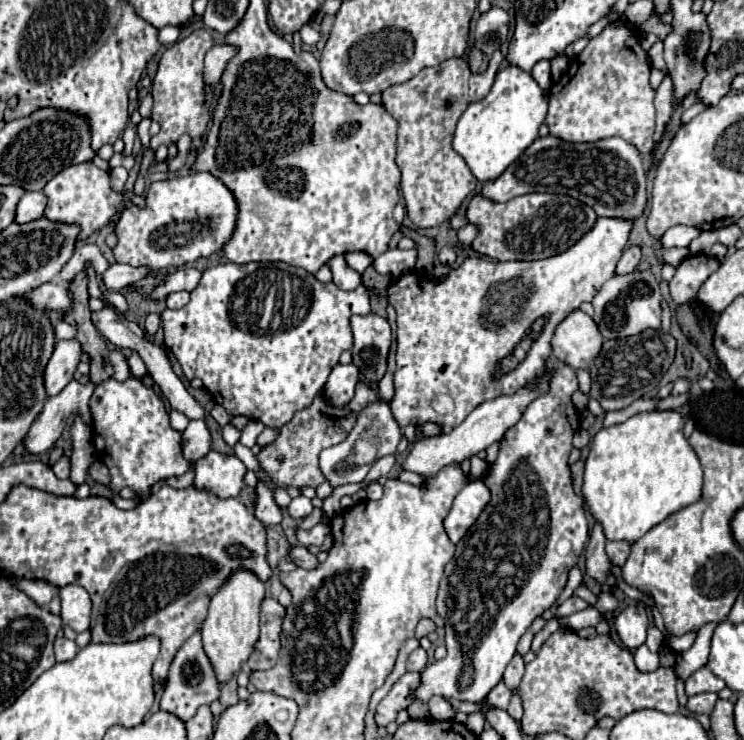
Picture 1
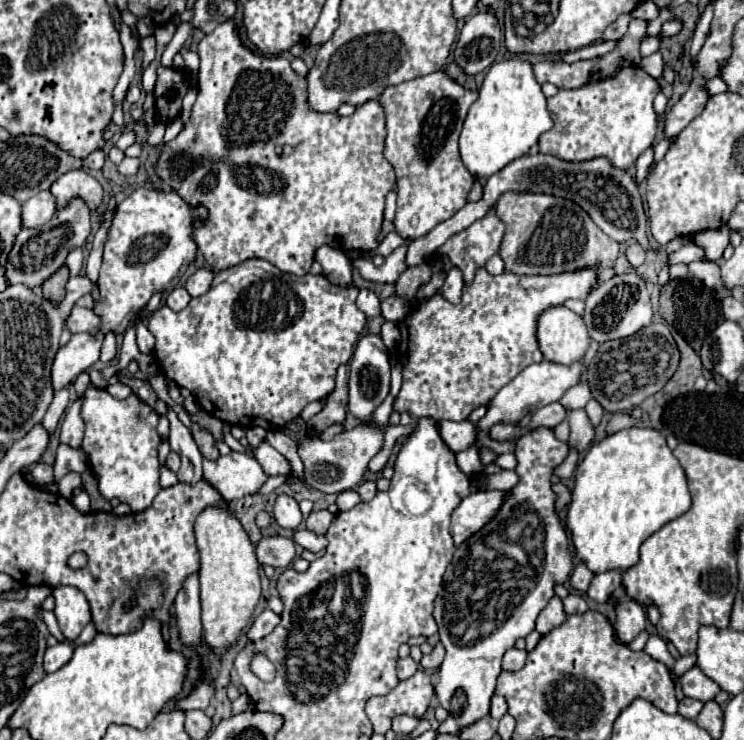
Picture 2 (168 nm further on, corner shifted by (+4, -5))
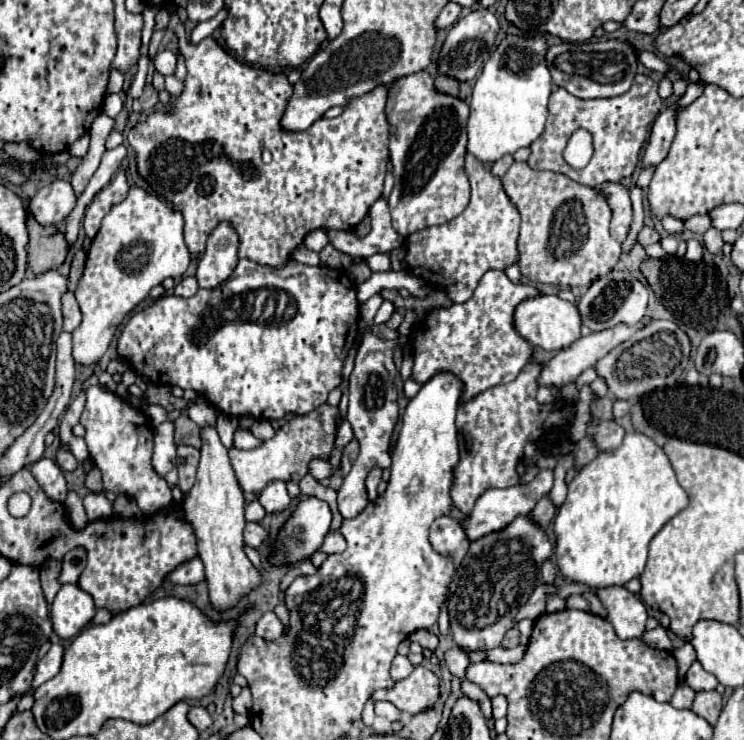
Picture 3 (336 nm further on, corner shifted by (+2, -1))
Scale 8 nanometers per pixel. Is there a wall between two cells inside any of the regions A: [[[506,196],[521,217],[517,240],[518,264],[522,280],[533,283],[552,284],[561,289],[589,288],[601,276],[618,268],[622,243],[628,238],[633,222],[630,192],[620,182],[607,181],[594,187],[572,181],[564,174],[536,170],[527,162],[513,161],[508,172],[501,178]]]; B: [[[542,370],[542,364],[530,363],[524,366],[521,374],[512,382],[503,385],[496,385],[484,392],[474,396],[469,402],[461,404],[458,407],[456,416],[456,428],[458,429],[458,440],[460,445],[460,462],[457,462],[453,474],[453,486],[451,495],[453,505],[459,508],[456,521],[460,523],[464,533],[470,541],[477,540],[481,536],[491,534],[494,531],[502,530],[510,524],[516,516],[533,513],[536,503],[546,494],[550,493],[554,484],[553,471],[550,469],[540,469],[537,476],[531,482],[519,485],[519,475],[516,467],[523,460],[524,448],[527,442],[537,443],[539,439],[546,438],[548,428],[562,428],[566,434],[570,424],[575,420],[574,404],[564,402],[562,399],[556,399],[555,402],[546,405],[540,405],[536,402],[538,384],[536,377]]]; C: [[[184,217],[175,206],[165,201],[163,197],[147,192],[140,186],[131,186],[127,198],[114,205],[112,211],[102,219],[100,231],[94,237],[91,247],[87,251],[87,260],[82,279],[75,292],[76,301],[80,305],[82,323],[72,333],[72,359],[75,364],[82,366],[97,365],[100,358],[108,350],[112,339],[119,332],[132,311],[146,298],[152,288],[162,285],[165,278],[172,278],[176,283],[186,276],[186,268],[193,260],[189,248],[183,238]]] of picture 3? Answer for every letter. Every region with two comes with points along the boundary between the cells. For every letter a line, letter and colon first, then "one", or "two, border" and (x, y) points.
A: two, border (592, 189), (607, 203), (610, 211), (608, 231), (621, 243)
B: two, border (518, 485), (489, 487), (467, 513), (459, 510)
C: one

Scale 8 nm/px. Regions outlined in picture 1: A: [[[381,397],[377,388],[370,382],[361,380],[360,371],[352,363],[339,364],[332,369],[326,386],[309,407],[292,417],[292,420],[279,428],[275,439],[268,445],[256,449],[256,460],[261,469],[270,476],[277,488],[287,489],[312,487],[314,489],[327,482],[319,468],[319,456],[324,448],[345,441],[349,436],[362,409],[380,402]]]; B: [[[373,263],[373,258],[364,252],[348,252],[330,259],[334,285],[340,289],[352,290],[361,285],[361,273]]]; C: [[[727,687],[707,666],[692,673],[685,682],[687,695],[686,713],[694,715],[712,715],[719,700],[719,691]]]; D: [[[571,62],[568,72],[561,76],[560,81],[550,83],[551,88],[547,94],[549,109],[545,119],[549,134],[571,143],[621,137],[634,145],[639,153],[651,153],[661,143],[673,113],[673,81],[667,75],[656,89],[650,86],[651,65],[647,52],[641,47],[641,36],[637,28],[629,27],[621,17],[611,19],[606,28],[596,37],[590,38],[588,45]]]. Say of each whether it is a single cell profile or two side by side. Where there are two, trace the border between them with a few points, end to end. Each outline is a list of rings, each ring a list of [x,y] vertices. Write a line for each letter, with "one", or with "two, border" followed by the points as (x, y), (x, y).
A: two, border (360, 380), (354, 386), (350, 398), (341, 405), (331, 403), (323, 395), (322, 390)
B: two, border (344, 254), (344, 261), (360, 274)
C: two, border (716, 693), (712, 691), (700, 692), (687, 698)
D: two, border (655, 89), (652, 101), (655, 111), (653, 141), (656, 146)

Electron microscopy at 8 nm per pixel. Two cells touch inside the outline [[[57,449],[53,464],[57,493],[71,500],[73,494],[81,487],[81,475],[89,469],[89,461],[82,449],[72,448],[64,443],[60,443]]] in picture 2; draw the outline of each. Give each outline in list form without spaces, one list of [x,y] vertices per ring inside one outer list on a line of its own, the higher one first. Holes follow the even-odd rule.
[[[60,443],[57,449],[53,464],[55,481],[63,478],[68,472],[77,472],[82,475],[82,472],[89,469],[87,455],[82,449],[72,448],[72,446],[64,443]]]
[[[68,472],[63,478],[55,481],[57,484],[58,494],[64,496],[64,498],[71,500],[71,497],[75,492],[78,492],[82,484],[81,474],[77,472]]]

